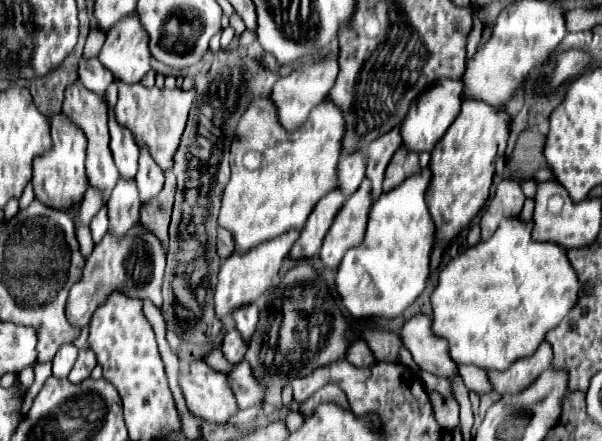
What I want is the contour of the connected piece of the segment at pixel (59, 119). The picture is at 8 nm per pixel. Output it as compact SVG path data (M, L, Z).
M54 114L50 118L50 134L52 134L52 150L34 160L34 194L42 204L56 210L70 210L78 206L88 188L88 178L84 170L86 160L86 136L76 128L64 114Z

